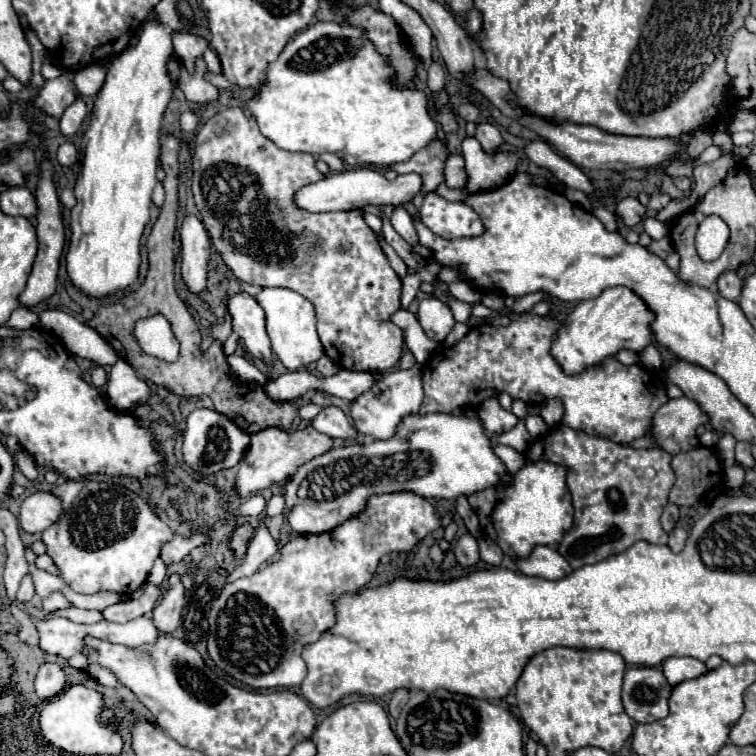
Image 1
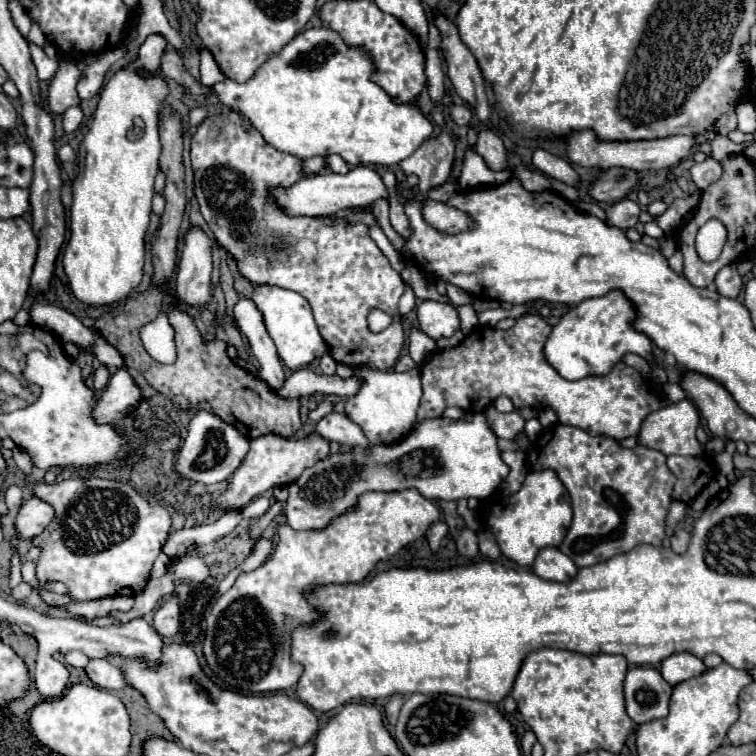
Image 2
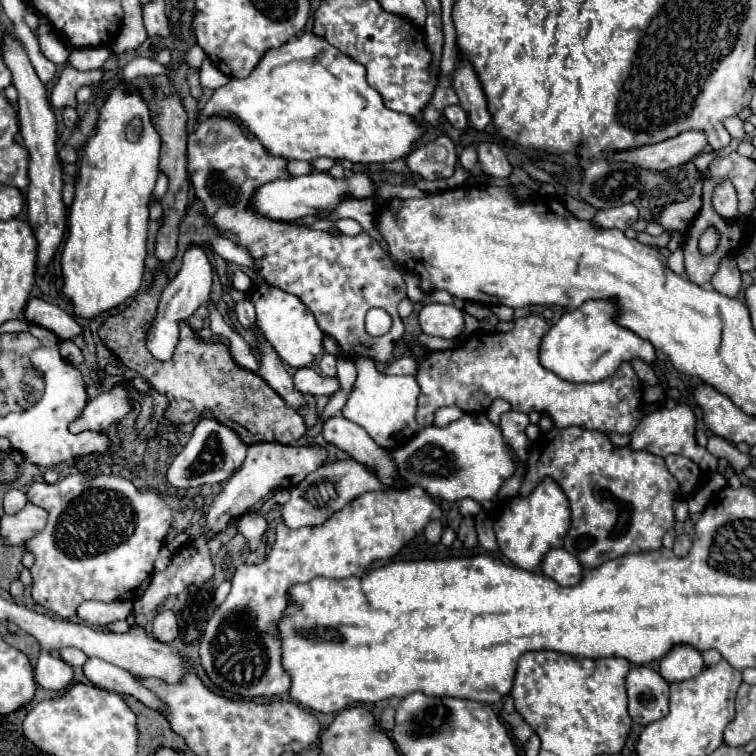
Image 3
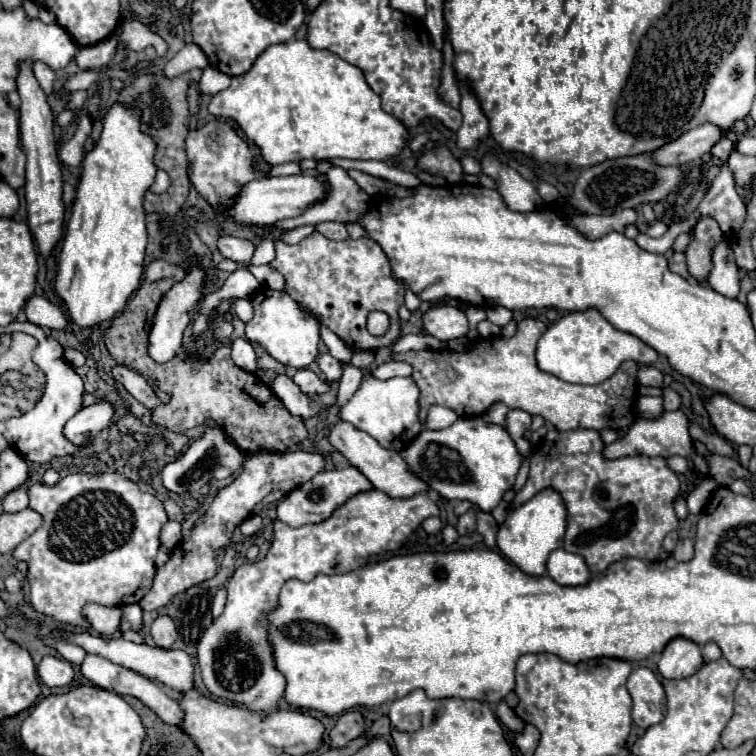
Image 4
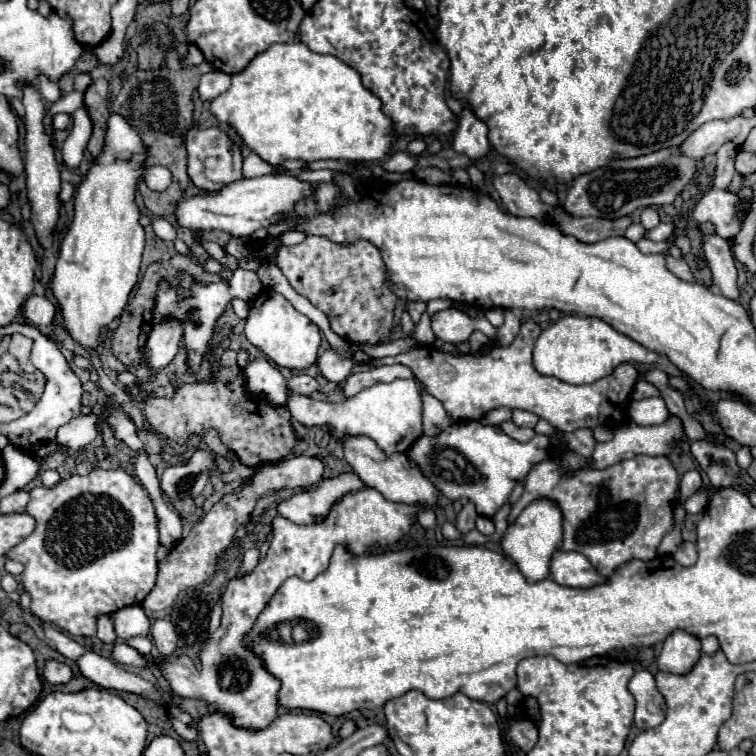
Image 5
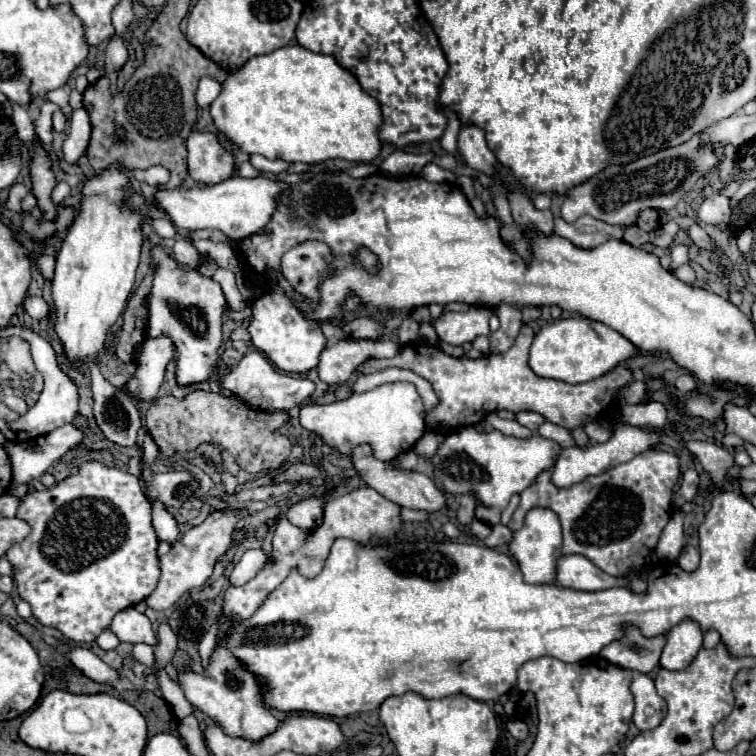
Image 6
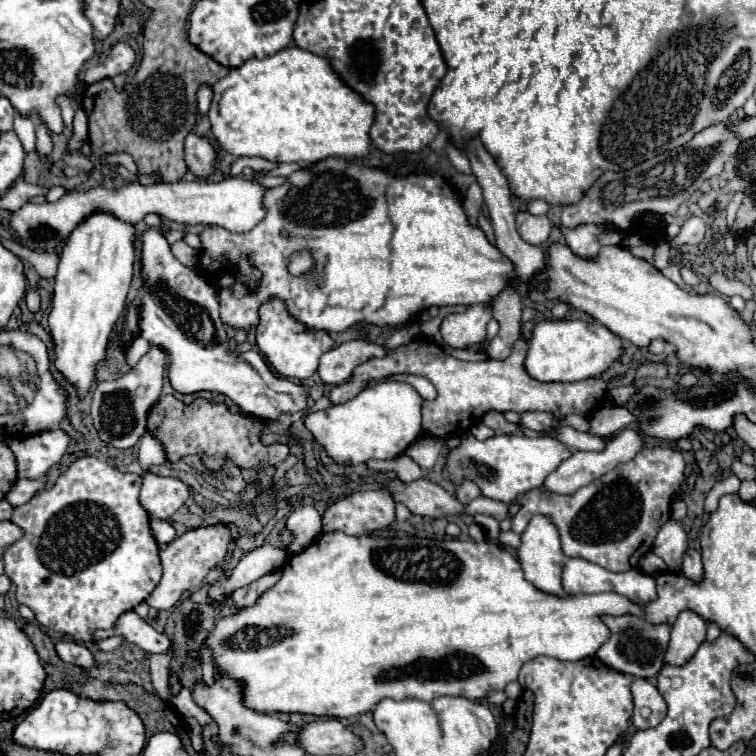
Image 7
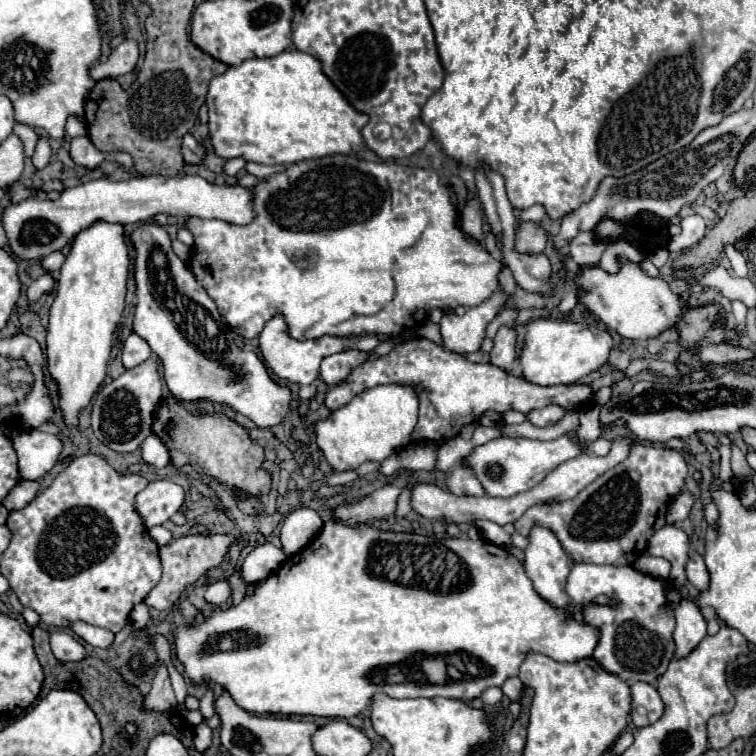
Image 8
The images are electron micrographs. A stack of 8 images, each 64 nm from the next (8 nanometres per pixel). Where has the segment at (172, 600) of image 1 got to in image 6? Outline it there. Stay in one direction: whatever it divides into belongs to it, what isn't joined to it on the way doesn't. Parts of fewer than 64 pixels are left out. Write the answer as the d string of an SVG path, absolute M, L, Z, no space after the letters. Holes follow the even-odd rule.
M162 622L156 630L156 638L158 638L158 644L154 648L156 668L164 668L164 664L170 662L176 652L176 634L172 632L172 628L166 622Z

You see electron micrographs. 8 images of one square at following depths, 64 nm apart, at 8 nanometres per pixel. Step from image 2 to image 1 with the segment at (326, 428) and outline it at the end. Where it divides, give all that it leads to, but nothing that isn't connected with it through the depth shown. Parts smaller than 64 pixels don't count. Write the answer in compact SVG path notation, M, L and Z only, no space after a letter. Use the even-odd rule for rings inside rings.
M336 406L322 408L322 412L312 420L312 426L330 438L352 438L352 436L356 436L356 430L352 430L344 412Z

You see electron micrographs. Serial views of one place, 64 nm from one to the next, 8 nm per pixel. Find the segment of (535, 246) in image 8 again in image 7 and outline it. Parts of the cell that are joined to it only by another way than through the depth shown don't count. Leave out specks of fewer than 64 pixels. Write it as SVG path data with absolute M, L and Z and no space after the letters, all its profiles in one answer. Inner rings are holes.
M520 210L516 214L516 228L526 242L534 246L542 246L544 240L550 236L552 222L548 216L534 216L526 210Z

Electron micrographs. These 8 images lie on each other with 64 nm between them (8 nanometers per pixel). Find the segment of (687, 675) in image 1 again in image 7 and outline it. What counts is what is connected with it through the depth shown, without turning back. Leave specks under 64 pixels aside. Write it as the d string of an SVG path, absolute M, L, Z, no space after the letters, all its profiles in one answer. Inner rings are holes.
M682 612L672 624L672 636L664 654L664 662L672 666L684 666L696 654L696 648L700 648L704 638L706 622L694 612Z

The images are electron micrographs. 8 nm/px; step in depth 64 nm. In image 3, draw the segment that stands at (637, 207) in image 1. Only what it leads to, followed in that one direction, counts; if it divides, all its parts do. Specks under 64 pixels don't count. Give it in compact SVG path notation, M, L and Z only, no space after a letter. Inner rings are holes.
M624 204L618 208L608 208L608 210L600 210L594 216L594 222L602 228L618 228L618 230L626 230L630 228L634 222L638 220L638 208L634 204Z

